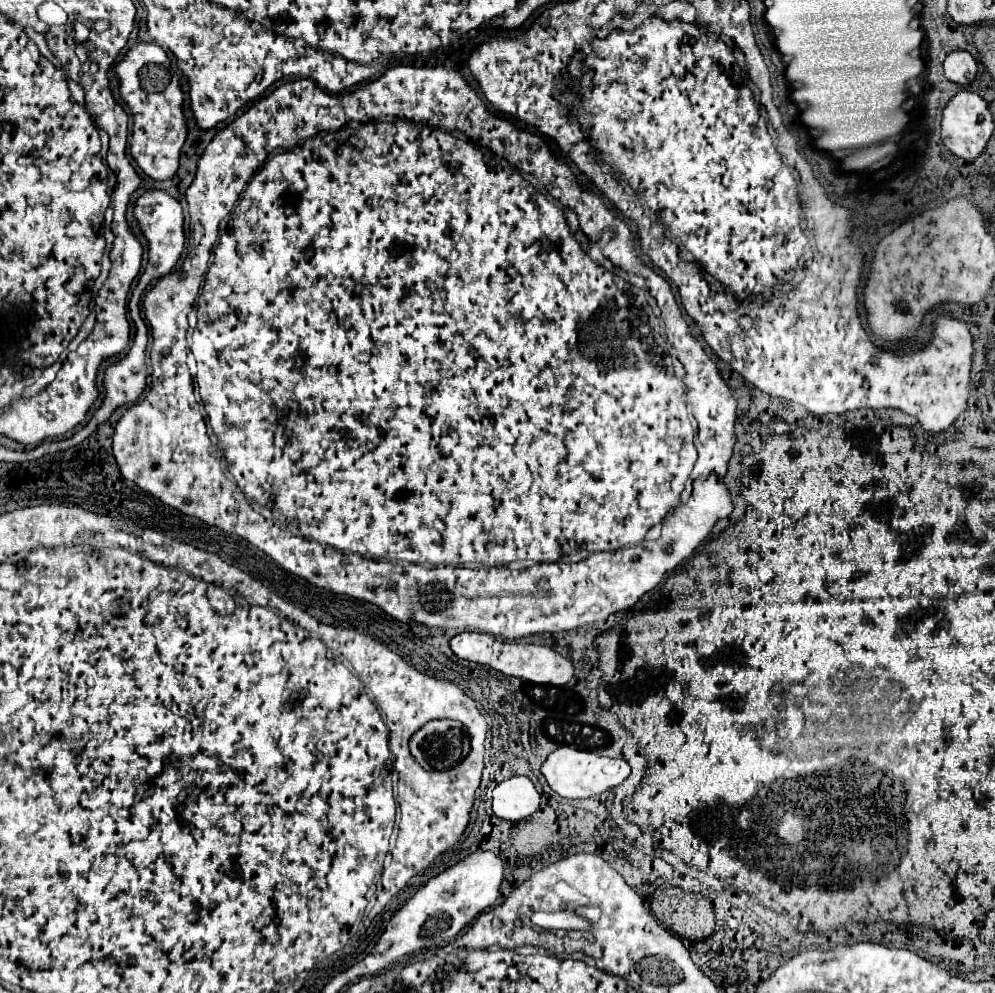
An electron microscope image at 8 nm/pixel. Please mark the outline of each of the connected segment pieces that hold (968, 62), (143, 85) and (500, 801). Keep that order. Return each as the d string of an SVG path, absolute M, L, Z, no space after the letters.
M953 49L951 53L947 53L947 57L943 61L943 69L945 69L945 77L949 81L965 85L975 79L977 63L971 57L971 53L967 53L963 49Z
M135 43L115 65L115 75L119 79L121 99L127 103L135 119L129 143L133 159L151 179L171 179L179 167L179 153L187 137L187 127L183 117L183 91L179 77L171 71L167 53L155 43Z
M515 775L493 789L493 813L505 821L519 821L537 811L541 795L529 777Z

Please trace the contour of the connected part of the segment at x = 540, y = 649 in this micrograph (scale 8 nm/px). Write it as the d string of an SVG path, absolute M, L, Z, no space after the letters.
M459 633L451 639L451 651L467 661L475 661L487 667L493 667L505 675L521 677L531 683L543 683L543 685L565 685L573 677L573 665L569 659L565 659L557 651L545 645L521 645L521 643L507 643L501 639L495 639L485 633Z

